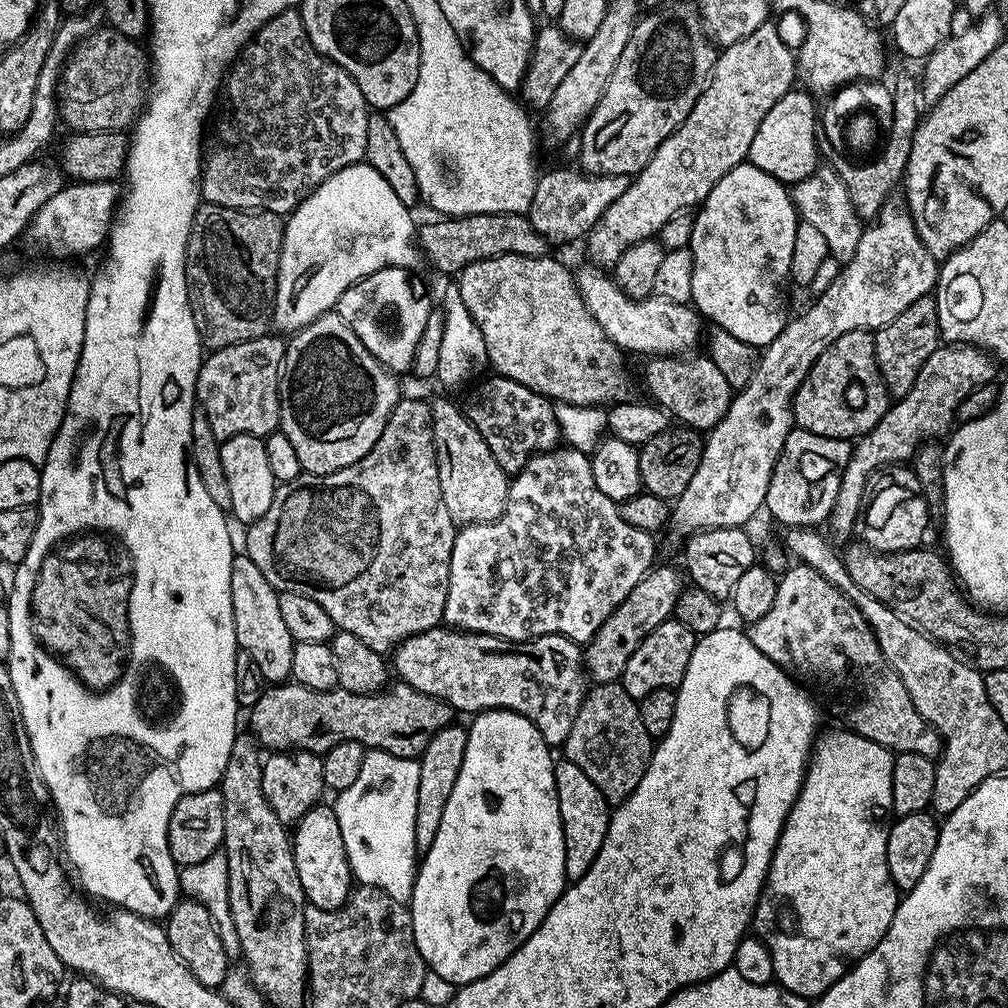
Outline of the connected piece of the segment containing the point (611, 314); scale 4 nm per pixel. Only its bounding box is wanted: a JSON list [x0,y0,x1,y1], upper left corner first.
[574,267,702,358]

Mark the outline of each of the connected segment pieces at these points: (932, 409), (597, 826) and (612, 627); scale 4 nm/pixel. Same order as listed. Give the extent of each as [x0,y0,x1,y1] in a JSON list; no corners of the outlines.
[[826,346,997,541],[554,758,610,881],[582,567,682,684]]

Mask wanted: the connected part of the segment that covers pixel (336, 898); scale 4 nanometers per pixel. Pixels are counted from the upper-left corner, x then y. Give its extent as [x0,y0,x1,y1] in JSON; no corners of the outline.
[290,804,354,910]

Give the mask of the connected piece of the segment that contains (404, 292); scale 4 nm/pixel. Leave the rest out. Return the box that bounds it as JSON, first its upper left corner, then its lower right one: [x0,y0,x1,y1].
[338,268,430,374]

